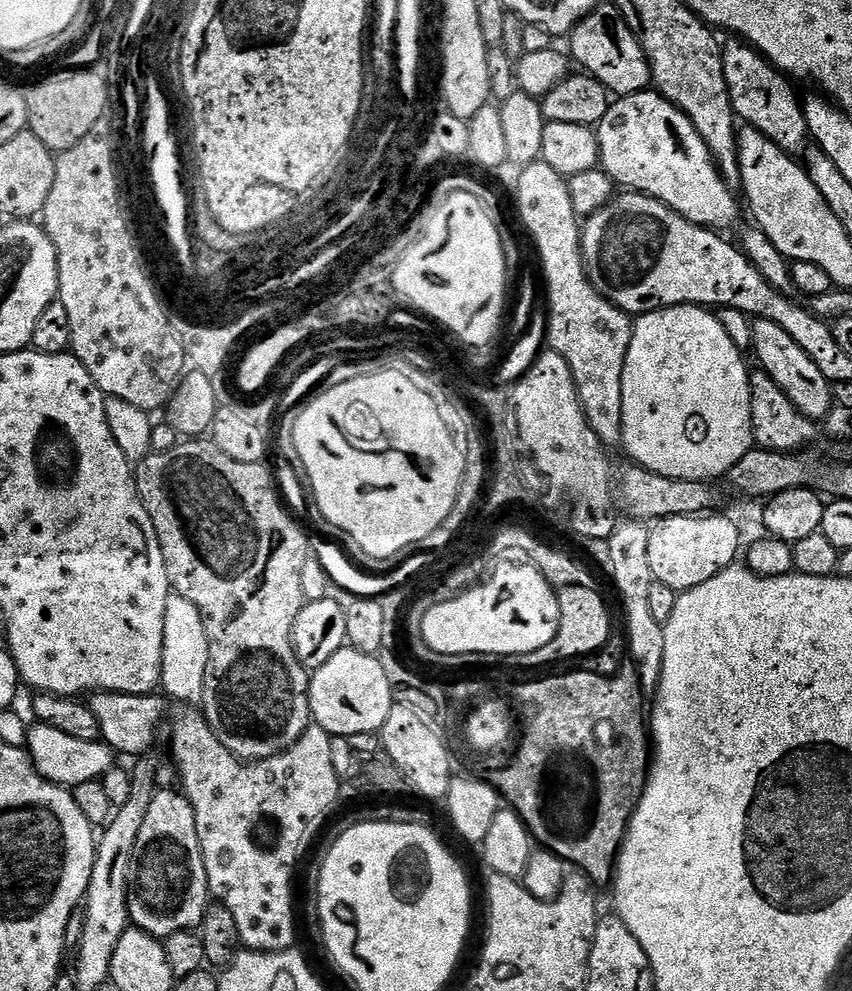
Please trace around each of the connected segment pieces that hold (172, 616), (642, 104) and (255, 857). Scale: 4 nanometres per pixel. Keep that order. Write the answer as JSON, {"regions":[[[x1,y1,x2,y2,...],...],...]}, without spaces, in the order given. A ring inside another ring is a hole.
{"regions":[[[169,595,166,602,166,630,164,631,164,673,160,675,160,683,163,691,168,691,176,700,188,704,184,706,196,706,204,699,204,675,206,674,206,662,208,661,208,639,204,633,204,623,198,614,198,610,189,600]],[[645,90,613,99,602,122,595,125,594,131,600,147,599,167,616,186,624,190,643,192,646,196,661,200,682,218,704,228,725,230,724,228,735,226,736,219,740,216,740,208,736,205,737,193,728,187,716,168,702,134,694,130,694,122,690,122,690,118,686,118,682,110,675,108,659,92]],[[188,710,185,716,180,716,176,720,176,725,172,728,172,756,176,759,176,768,180,771,180,784,184,796,194,806,194,822,198,826,198,842,202,846,202,858,206,866,208,875,209,893,219,903,226,906,231,914,234,914,234,921,237,923,240,943,250,952,286,952,293,947,296,940,296,916,292,913,292,875,296,872,296,863,308,852,308,847,312,844,312,839,320,832,320,827,328,820,328,815,332,812,332,807,336,804,336,799,340,796,340,784,342,777,334,770,334,762,330,755,330,746,332,745,332,733,327,732,321,724,309,723,308,729,294,742,285,752,274,754,265,760,253,760,245,762,238,759,210,730,210,726,204,721,203,715,196,710]]]}

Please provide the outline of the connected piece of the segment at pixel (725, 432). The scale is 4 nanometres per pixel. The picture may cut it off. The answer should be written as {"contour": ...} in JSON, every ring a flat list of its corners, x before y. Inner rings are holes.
{"contour":[[679,304,673,308,660,308,656,312,645,312,635,317,630,338,630,350,626,354,626,366,622,374,622,422,624,423,624,439,622,448,633,456,635,463,660,476,669,476,675,480,715,481,715,476,723,477,747,452,754,447,752,439,752,419,750,418,750,368,744,365,745,353,734,342,730,342,730,334,718,322,715,311,695,304]]}

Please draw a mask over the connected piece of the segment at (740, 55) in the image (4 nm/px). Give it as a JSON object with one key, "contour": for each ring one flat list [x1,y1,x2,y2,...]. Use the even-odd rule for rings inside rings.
{"contour":[[739,38,723,43,723,73,732,111,745,125,755,128,789,154,796,154,808,140,808,127,801,101,797,100,793,83,778,72,755,48]]}

